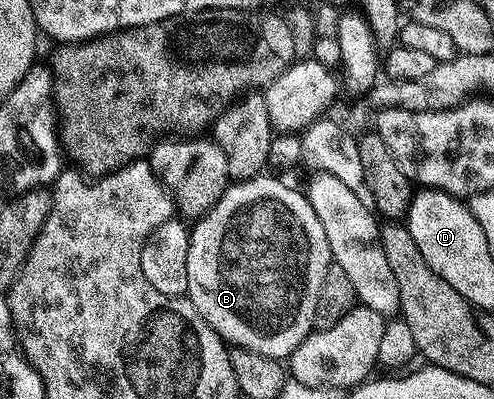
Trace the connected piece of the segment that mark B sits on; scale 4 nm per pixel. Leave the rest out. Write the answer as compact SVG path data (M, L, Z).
M263 173L255 179L231 182L213 209L193 224L188 245L186 295L200 317L204 317L204 321L208 321L208 325L227 344L286 361L314 327L316 297L320 293L320 287L316 285L290 285L290 249L296 251L294 257L298 257L300 251L300 263L296 265L300 267L300 273L304 273L306 265L308 283L324 285L324 273L328 273L332 256L328 237L309 198L278 179L281 178Z

